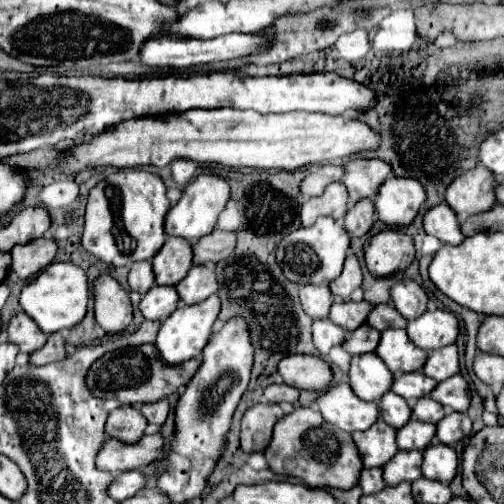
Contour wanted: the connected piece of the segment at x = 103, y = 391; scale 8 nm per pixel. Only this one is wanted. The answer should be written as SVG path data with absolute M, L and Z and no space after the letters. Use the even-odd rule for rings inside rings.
M142 344L142 346L132 346L132 352L130 348L124 348L124 350L116 350L102 356L98 362L92 364L86 382L92 394L104 400L118 398L122 404L154 402L174 394L180 386L186 386L188 380L194 376L194 372L200 368L200 360L202 358L194 358L182 364L164 364L154 344Z

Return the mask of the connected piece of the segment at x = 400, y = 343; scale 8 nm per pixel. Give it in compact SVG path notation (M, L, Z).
M388 328L382 332L376 354L384 360L384 364L392 370L394 376L418 372L428 360L428 352L416 348L408 338L406 330L398 328Z

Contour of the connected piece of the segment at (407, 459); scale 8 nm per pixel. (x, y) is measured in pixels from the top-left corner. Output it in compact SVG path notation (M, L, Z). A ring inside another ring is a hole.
M398 452L386 466L384 466L384 480L388 486L396 486L400 482L414 482L422 478L420 472L422 452Z

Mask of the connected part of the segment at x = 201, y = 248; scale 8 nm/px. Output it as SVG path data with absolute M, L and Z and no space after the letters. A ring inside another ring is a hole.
M214 230L194 244L194 264L210 264L226 260L236 248L236 232Z

